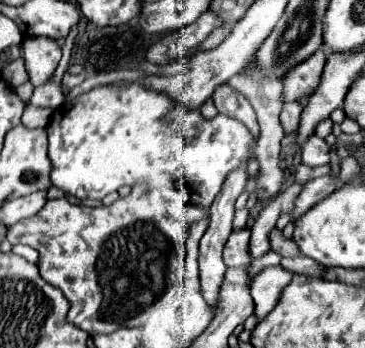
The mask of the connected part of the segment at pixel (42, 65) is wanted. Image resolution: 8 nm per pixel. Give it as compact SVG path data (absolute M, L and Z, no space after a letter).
M25 37L21 49L31 83L39 87L41 83L49 81L61 59L61 47L57 41L49 37Z

